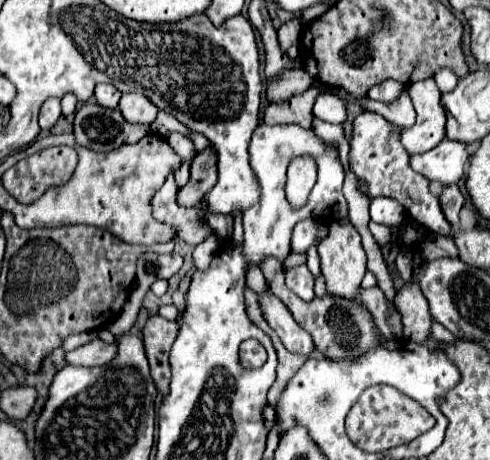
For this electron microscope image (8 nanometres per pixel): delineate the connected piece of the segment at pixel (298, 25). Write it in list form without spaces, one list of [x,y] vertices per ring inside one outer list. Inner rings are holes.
[[[293,19],[289,23],[285,23],[277,31],[279,35],[279,43],[281,43],[281,49],[287,51],[291,45],[297,43],[299,35],[301,35],[301,29],[303,29],[303,21],[301,19]]]

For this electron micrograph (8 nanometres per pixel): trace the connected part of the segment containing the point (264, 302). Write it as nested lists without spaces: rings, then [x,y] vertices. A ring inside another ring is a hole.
[[[271,291],[259,295],[259,301],[263,307],[265,319],[277,331],[277,335],[281,337],[281,343],[285,345],[285,349],[289,353],[311,355],[315,351],[315,343],[313,343],[311,335],[297,325],[297,321],[289,313],[289,309]]]

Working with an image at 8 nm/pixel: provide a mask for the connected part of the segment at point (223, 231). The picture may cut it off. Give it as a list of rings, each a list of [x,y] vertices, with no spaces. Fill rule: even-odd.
[[[207,211],[207,225],[209,225],[221,239],[229,239],[229,235],[233,233],[233,217],[229,217],[229,215],[217,215],[217,217],[213,217],[213,213]]]

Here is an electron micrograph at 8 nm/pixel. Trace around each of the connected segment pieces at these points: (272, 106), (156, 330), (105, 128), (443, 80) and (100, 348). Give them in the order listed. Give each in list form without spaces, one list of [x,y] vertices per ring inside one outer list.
[[[310,87],[301,95],[293,95],[289,99],[277,101],[277,103],[269,103],[269,107],[265,109],[263,121],[267,125],[279,125],[279,123],[295,123],[301,125],[303,129],[311,129],[311,121],[313,121],[313,103],[315,97],[319,95],[318,87]]]
[[[161,315],[149,317],[149,321],[143,329],[151,375],[153,375],[153,381],[155,381],[163,399],[169,395],[169,381],[171,381],[169,351],[171,351],[173,341],[177,339],[177,335],[179,335],[179,323],[167,321]]]
[[[97,103],[81,105],[73,127],[77,143],[91,151],[111,151],[151,133],[149,125],[129,125],[119,109],[105,109]]]
[[[441,69],[435,75],[435,83],[437,83],[437,87],[439,87],[441,93],[449,93],[449,91],[455,89],[457,77],[453,77],[453,73],[449,73],[449,69]]]
[[[95,339],[87,345],[77,347],[75,351],[65,353],[67,365],[79,365],[79,367],[93,367],[93,365],[105,365],[115,357],[117,345],[107,345],[101,339]]]

